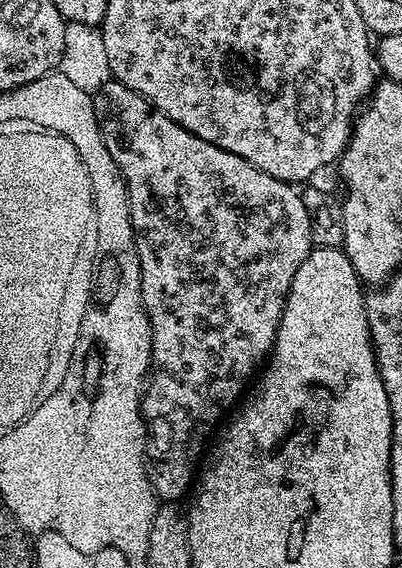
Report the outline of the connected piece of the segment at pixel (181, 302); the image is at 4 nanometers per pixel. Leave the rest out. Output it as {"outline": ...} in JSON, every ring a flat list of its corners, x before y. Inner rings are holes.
{"outline":[[117,80,106,82,93,95,93,100,104,144,108,148,112,160,116,160,118,170,126,182,126,195,130,201,130,219,134,225,134,247,138,249,140,272,142,273,142,303,146,309,146,315,150,317,150,326,154,329,152,332,154,367,142,402,142,416,146,419,148,435,150,483,155,495,162,502,178,502,182,500,182,497,184,497,183,499,187,497,188,491,195,481,196,471,199,469,200,459,203,457,204,447,207,445,206,437,210,433,212,433,211,435,215,433,214,425,217,424,218,417,222,413,225,415,239,401,240,395,243,393,242,381,253,372,254,365,256,365,256,370,274,345,274,333,278,330,278,322,282,319,282,307,286,305,286,293,290,290,290,281,296,274,296,268,300,268,300,264,308,257,312,249,310,241,312,214,309,209,306,211,305,200,294,191,297,189,291,183,276,180,272,176,268,176,268,172,248,164,248,160,227,150,222,150,216,144,208,144,208,140,200,140,200,136,188,132,180,124,176,124,168,116,155,110,145,98,139,96,136,91,128,88,123,82]]}

